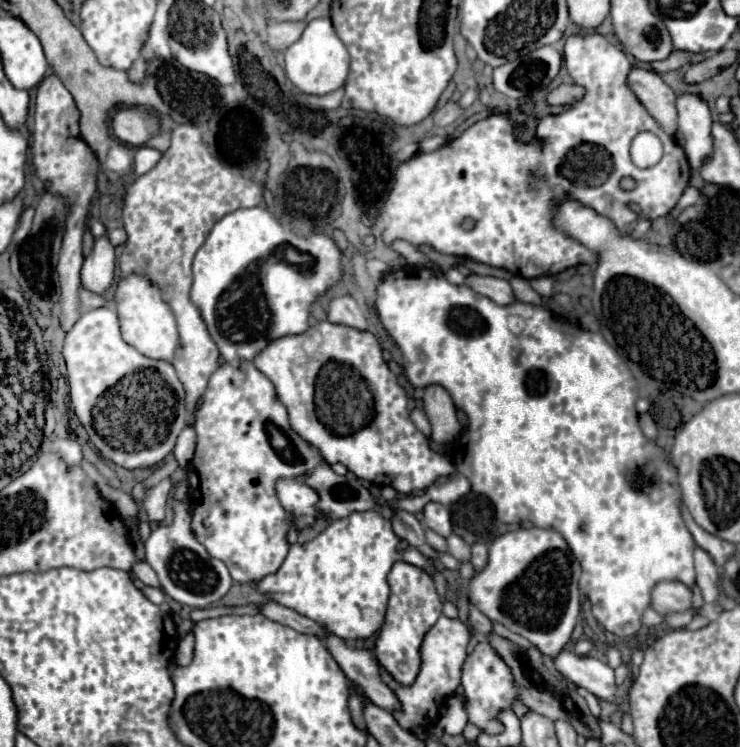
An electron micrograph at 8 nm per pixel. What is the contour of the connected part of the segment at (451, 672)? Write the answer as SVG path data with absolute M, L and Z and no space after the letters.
M440 615L436 625L428 629L424 635L424 645L420 649L420 673L416 675L416 681L412 685L400 685L384 667L380 667L382 681L394 691L398 699L398 709L392 713L398 725L406 731L416 729L430 729L436 725L440 717L440 709L446 705L446 701L454 695L456 687L460 685L460 669L464 665L464 659L468 655L468 641L470 641L470 627L462 619L450 619L446 615Z

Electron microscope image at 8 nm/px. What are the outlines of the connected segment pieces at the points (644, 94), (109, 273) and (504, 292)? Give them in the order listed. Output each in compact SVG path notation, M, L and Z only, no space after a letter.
M634 67L628 75L630 89L638 95L646 111L658 121L658 125L670 135L676 135L676 95L660 79L658 73Z
M102 235L94 241L92 253L84 259L82 265L82 285L88 291L104 293L114 281L114 245L108 241L108 235Z
M470 273L466 277L466 285L470 289L474 289L476 293L492 299L498 305L508 305L514 301L514 293L512 287L506 279L498 279L498 277L488 277L488 275L476 275Z

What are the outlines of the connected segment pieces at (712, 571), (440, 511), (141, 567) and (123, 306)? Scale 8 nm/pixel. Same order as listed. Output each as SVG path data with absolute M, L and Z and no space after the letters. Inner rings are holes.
M694 547L694 567L696 567L696 583L702 589L706 603L716 603L718 599L718 569L712 557L702 549Z
M428 503L424 507L424 525L430 527L432 531L440 533L442 537L448 537L452 533L452 523L450 523L450 509L440 505L440 503Z
M136 561L136 565L132 565L132 575L136 575L144 585L150 585L150 587L160 585L154 569L146 561Z
M132 273L128 277L120 277L116 291L114 291L114 305L120 319L122 339L136 347L140 353L152 359L174 359L174 351L178 345L178 331L172 311L168 309L168 303L160 297L160 289L156 289L156 283L140 273Z

